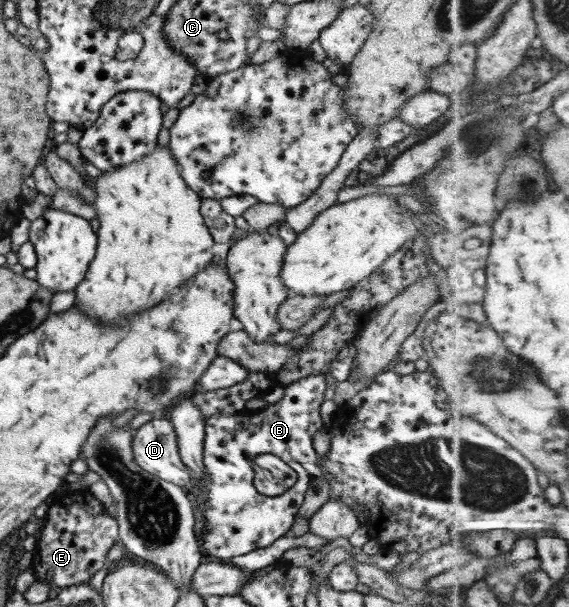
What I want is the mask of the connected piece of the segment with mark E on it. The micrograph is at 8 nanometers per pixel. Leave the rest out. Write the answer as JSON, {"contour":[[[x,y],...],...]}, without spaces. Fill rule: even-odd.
{"contour":[[[87,489],[52,498],[43,519],[44,525],[36,536],[36,545],[28,566],[35,582],[61,589],[88,583],[93,573],[101,570],[109,548],[119,541],[116,517],[109,515],[107,509]]]}

